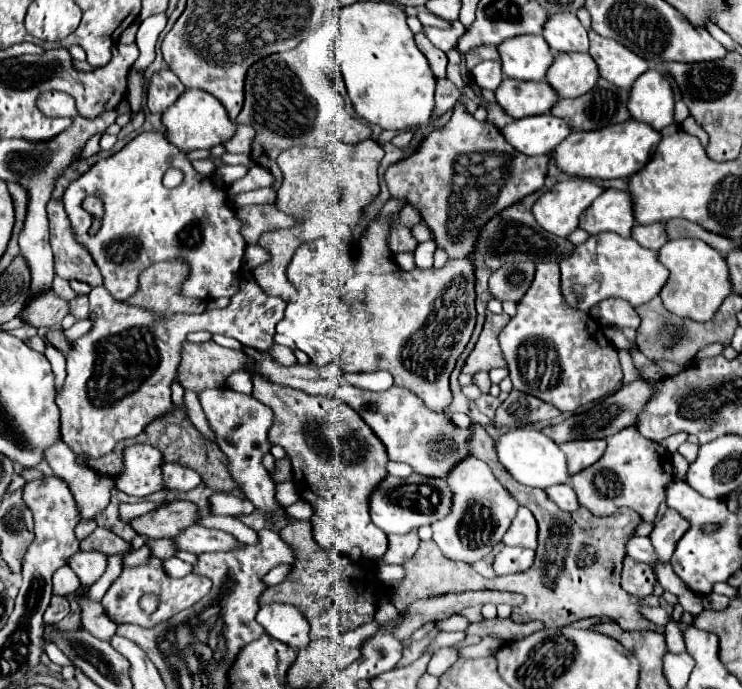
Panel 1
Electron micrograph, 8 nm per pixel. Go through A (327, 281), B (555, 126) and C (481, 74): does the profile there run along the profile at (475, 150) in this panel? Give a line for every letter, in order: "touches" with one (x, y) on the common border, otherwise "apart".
A: touches (458, 258)
B: touches (518, 150)
C: apart

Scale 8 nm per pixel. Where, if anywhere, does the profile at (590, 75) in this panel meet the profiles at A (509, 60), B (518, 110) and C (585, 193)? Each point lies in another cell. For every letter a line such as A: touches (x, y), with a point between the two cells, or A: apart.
A: touches (550, 65)
B: touches (553, 88)
C: apart

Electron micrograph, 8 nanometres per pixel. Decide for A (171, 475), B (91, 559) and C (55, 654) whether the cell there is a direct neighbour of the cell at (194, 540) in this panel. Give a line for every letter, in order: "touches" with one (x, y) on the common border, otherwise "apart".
A: apart
B: apart
C: apart

